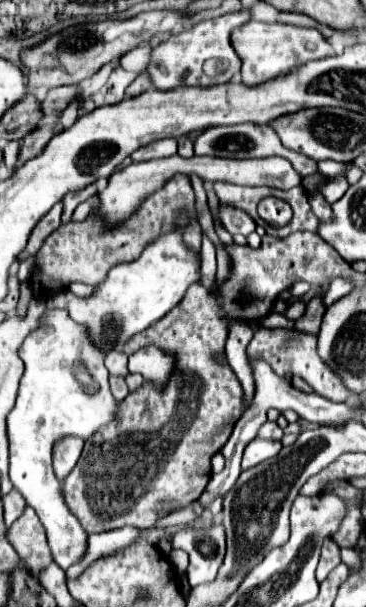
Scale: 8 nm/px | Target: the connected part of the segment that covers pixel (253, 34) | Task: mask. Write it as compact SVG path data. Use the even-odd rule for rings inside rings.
M255 19L237 27L231 33L231 43L243 61L241 81L249 87L263 83L263 79L277 77L279 71L289 71L301 63L311 61L311 59L321 59L321 57L333 55L331 45L315 29L283 25L283 23L261 23Z

